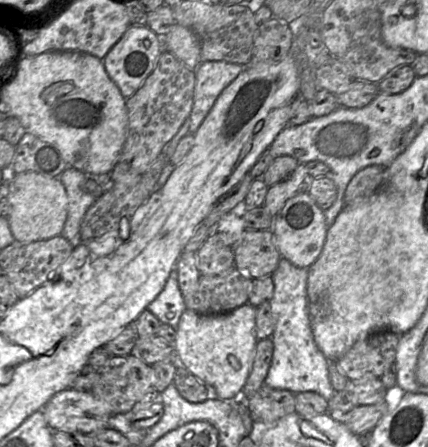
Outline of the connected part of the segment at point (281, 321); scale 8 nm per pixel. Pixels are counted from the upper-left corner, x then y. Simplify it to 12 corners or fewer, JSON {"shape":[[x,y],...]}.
{"shape":[[281,257],[271,275],[273,357],[265,385],[335,394],[314,341],[308,270]]}

